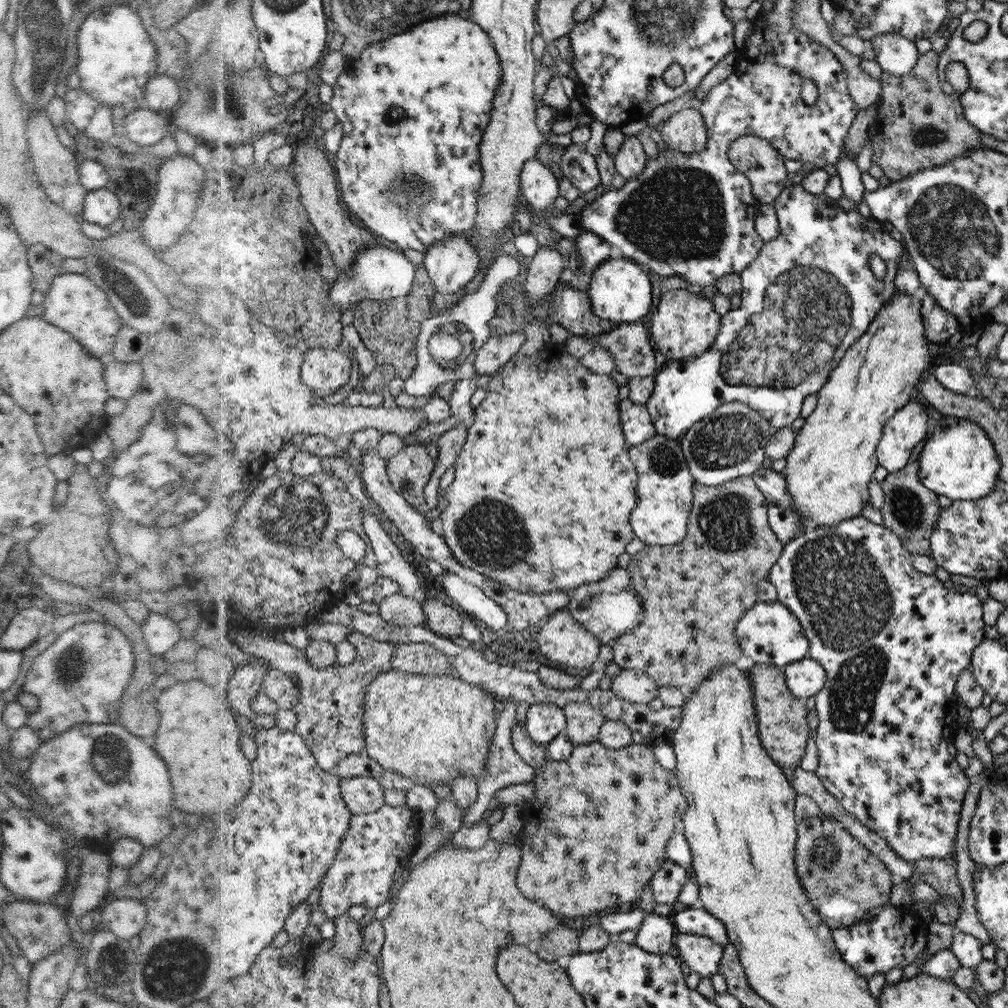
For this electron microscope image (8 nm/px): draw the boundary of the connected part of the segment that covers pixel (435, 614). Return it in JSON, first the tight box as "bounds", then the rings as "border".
{"bounds":[424,599,464,641],"border":[[[427,599],[424,604],[428,625],[443,637],[461,641],[464,634],[464,619],[457,605],[446,605],[435,599]]]}

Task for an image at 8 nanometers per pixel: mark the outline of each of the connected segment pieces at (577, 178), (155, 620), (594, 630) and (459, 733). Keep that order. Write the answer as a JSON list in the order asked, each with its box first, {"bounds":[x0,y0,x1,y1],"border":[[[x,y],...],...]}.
[{"bounds":[560,143,600,193],"border":[[[572,143],[565,147],[560,160],[560,170],[580,193],[594,190],[594,186],[600,184],[598,162],[594,162],[594,156],[582,152],[580,145]]]},{"bounds":[142,612,182,658],"border":[[[149,612],[148,618],[142,623],[143,637],[148,643],[148,649],[156,658],[159,654],[177,651],[182,645],[181,630],[178,622],[166,614]]]},{"bounds":[569,566,643,644],"border":[[[616,566],[602,581],[580,585],[569,593],[569,613],[604,644],[622,637],[643,621],[643,598],[635,589],[630,572],[622,567]]]},{"bounds":[366,669,498,788],"border":[[[397,669],[386,671],[368,687],[366,753],[380,762],[385,770],[401,773],[416,783],[432,788],[440,783],[452,784],[462,774],[473,775],[479,780],[493,744],[494,728],[498,725],[494,708],[496,699],[488,690],[466,684],[457,674],[432,675]]]}]

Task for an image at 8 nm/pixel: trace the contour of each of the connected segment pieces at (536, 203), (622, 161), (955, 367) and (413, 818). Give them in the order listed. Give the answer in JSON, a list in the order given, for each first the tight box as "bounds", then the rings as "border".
[{"bounds":[520,159,559,210],"border":[[[532,159],[523,166],[520,188],[522,200],[538,210],[551,210],[559,197],[559,182],[538,159]]]},{"bounds":[614,135,648,180],"border":[[[632,135],[626,137],[622,146],[617,150],[614,159],[617,173],[628,180],[636,177],[638,173],[642,173],[648,157],[644,153],[640,140],[636,135]]]},{"bounds":[932,364,975,395],"border":[[[940,364],[932,370],[936,380],[954,394],[975,395],[974,375],[964,364]]]},{"bounds":[320,804,420,920],"border":[[[386,804],[377,812],[358,814],[352,818],[352,828],[321,887],[320,903],[328,912],[329,920],[347,914],[356,904],[364,904],[368,909],[378,908],[389,899],[396,870],[409,862],[419,848],[419,817],[420,814],[408,804],[397,808]]]}]

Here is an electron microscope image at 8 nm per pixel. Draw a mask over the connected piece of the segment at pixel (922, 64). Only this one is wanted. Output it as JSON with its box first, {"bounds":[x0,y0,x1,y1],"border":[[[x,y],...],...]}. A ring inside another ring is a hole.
{"bounds":[869,50,984,181],"border":[[[931,50],[922,54],[912,72],[900,76],[883,72],[879,78],[883,87],[879,100],[876,102],[878,110],[871,124],[869,139],[872,142],[872,162],[880,166],[885,175],[893,181],[898,181],[904,176],[913,176],[921,169],[946,165],[954,157],[972,153],[974,149],[984,147],[982,132],[966,116],[963,104],[953,95],[948,95],[943,88],[939,74],[940,53]]]}

